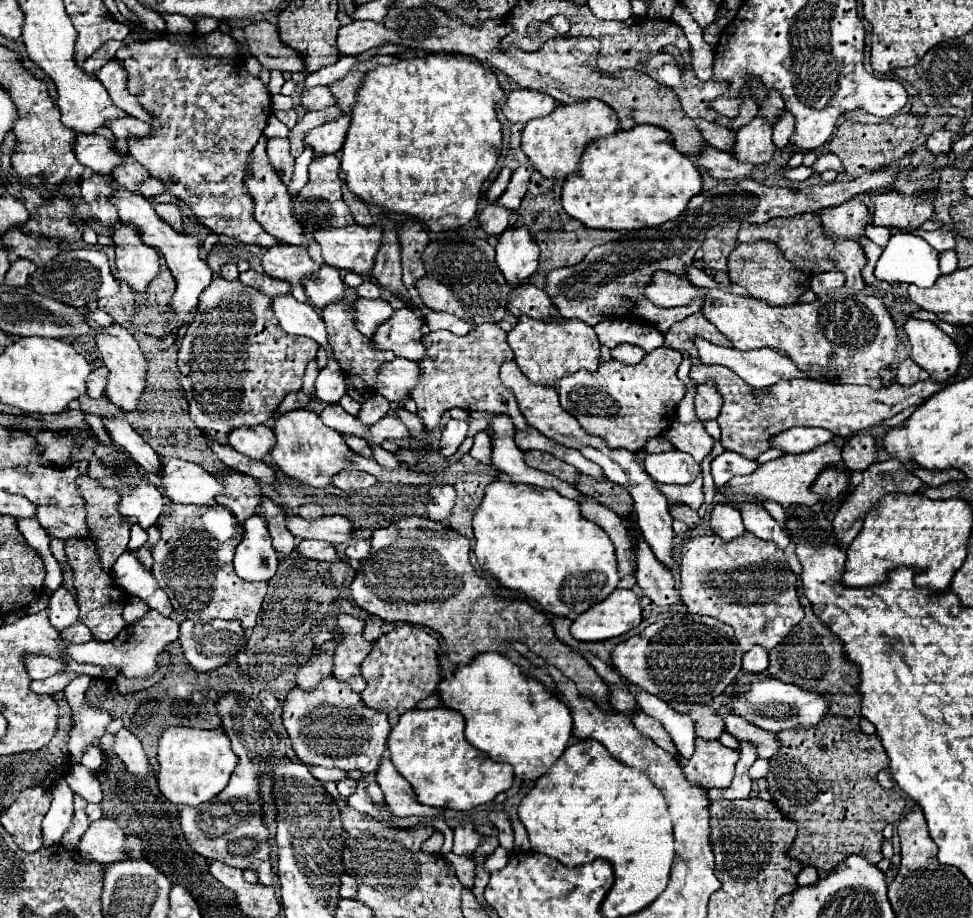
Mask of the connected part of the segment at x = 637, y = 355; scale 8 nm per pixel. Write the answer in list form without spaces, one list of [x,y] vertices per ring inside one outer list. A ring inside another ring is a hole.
[[[621,343],[615,349],[611,349],[611,357],[625,363],[625,365],[637,365],[645,357],[645,351],[641,347],[637,347],[637,345]]]

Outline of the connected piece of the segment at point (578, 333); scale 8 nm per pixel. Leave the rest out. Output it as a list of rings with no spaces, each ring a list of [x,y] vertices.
[[[519,317],[519,323],[507,335],[507,341],[515,353],[515,361],[523,375],[537,385],[555,387],[561,377],[573,375],[581,369],[591,373],[597,371],[599,365],[599,341],[591,325],[577,319],[563,321],[539,321],[529,317]]]

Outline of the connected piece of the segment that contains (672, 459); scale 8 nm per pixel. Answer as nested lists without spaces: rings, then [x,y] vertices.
[[[673,449],[667,453],[647,455],[645,471],[655,481],[687,485],[697,479],[697,475],[701,473],[701,467],[699,467],[699,463],[693,461],[693,457],[689,453]]]

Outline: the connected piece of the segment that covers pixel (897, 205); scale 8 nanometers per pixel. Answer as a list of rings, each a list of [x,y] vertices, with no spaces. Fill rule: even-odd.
[[[873,191],[875,211],[873,225],[885,225],[899,231],[917,231],[921,223],[929,221],[933,215],[931,201],[905,199],[897,191]]]

